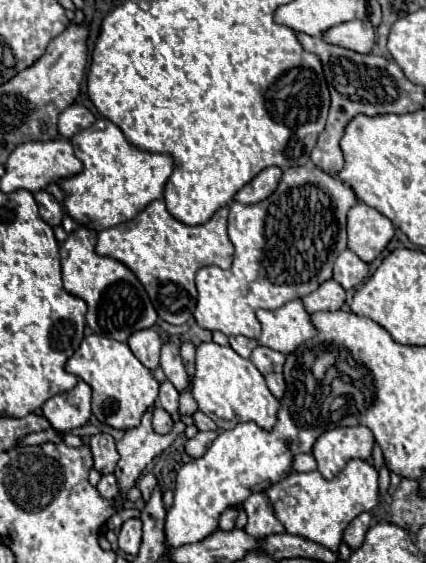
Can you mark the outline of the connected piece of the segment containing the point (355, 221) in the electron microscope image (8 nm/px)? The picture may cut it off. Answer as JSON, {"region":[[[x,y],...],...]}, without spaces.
{"region":[[[358,202],[348,212],[348,248],[364,262],[372,262],[394,238],[392,222],[378,210]]]}

